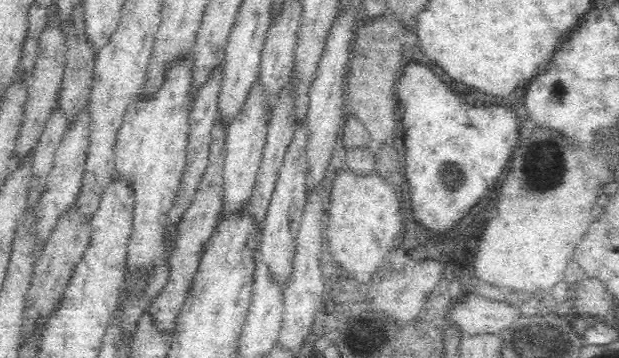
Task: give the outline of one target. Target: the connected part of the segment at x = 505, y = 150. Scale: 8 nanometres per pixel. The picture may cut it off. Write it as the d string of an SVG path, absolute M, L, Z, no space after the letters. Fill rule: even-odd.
M411 61L401 66L399 85L396 93L403 101L403 127L405 127L405 155L407 155L407 179L413 191L413 207L415 215L427 227L435 230L449 231L449 225L461 219L473 203L485 193L485 189L495 183L495 177L505 169L509 157L513 153L513 145L521 140L517 135L519 123L511 109L503 105L475 107L461 101L453 95L451 87L443 83L439 75L435 75L427 65L419 61Z

